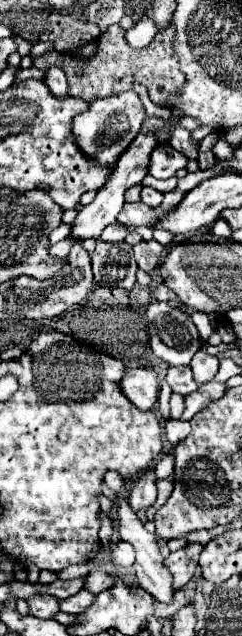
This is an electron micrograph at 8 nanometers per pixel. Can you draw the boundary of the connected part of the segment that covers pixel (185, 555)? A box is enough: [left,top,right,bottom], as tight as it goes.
[165,543,203,591]

